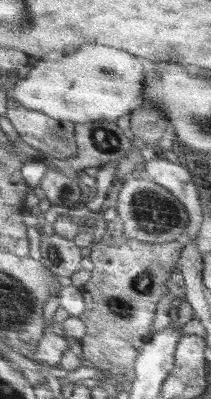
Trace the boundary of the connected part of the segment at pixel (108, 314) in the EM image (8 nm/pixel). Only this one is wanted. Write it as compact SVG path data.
M119 217L106 224L103 237L92 246L93 277L81 287L88 307L81 318L89 331L80 343L88 364L117 377L124 375L132 383L136 357L151 339L149 331L155 319L157 301L167 293L165 281L169 279L183 245L179 245L177 240L149 243L129 239Z

